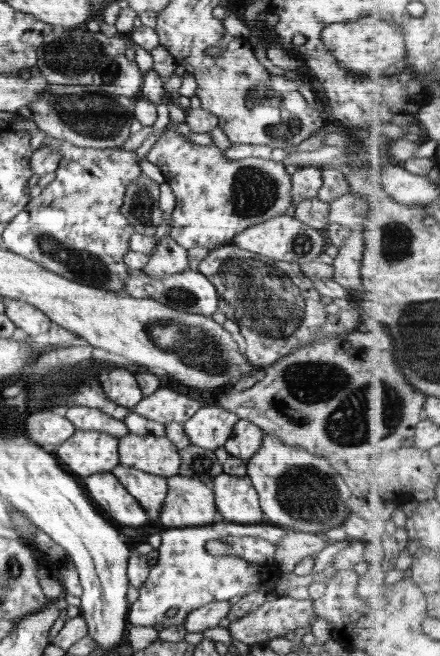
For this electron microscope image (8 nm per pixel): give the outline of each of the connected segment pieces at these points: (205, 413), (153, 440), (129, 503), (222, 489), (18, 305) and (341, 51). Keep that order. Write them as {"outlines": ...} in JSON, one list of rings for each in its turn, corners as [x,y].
{"outlines":[[[[219,406],[200,407],[183,422],[184,432],[192,445],[209,451],[225,446],[239,416]]],[[[128,433],[119,439],[119,464],[168,478],[181,467],[177,446],[166,436]]],[[[111,471],[84,478],[84,486],[96,505],[104,508],[117,526],[138,526],[148,520],[142,505]]],[[[219,474],[212,484],[218,512],[226,522],[254,524],[264,522],[259,494],[246,474],[243,477]]],[[[6,300],[5,314],[17,328],[25,331],[28,336],[46,333],[53,324],[48,316],[45,316],[32,304],[18,300]]],[[[368,16],[346,23],[327,24],[321,30],[321,42],[340,67],[356,73],[394,72],[407,66],[409,48],[402,25]]]]}

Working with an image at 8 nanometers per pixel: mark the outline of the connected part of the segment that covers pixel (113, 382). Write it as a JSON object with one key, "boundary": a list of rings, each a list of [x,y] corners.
{"boundary":[[[116,368],[101,377],[102,391],[112,403],[132,410],[142,400],[134,373],[129,369]]]}

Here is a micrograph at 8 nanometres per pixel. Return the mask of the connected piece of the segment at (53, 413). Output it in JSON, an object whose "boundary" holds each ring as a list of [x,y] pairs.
{"boundary":[[[45,409],[33,412],[26,422],[26,430],[34,444],[56,446],[75,433],[75,426],[65,417],[62,410]]]}

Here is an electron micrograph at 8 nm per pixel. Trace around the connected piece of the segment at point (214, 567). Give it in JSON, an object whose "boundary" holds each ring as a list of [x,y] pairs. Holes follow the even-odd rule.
{"boundary":[[[212,526],[200,528],[172,528],[162,532],[162,544],[158,547],[158,558],[150,568],[146,581],[139,589],[139,597],[129,605],[127,622],[132,625],[154,627],[182,625],[189,612],[212,601],[229,601],[237,594],[247,595],[252,591],[268,593],[275,590],[281,576],[278,568],[273,573],[271,586],[260,586],[262,565],[249,563],[232,555],[213,555],[205,548],[212,540],[222,540],[222,536]],[[168,610],[176,610],[174,616],[167,616]]]}

